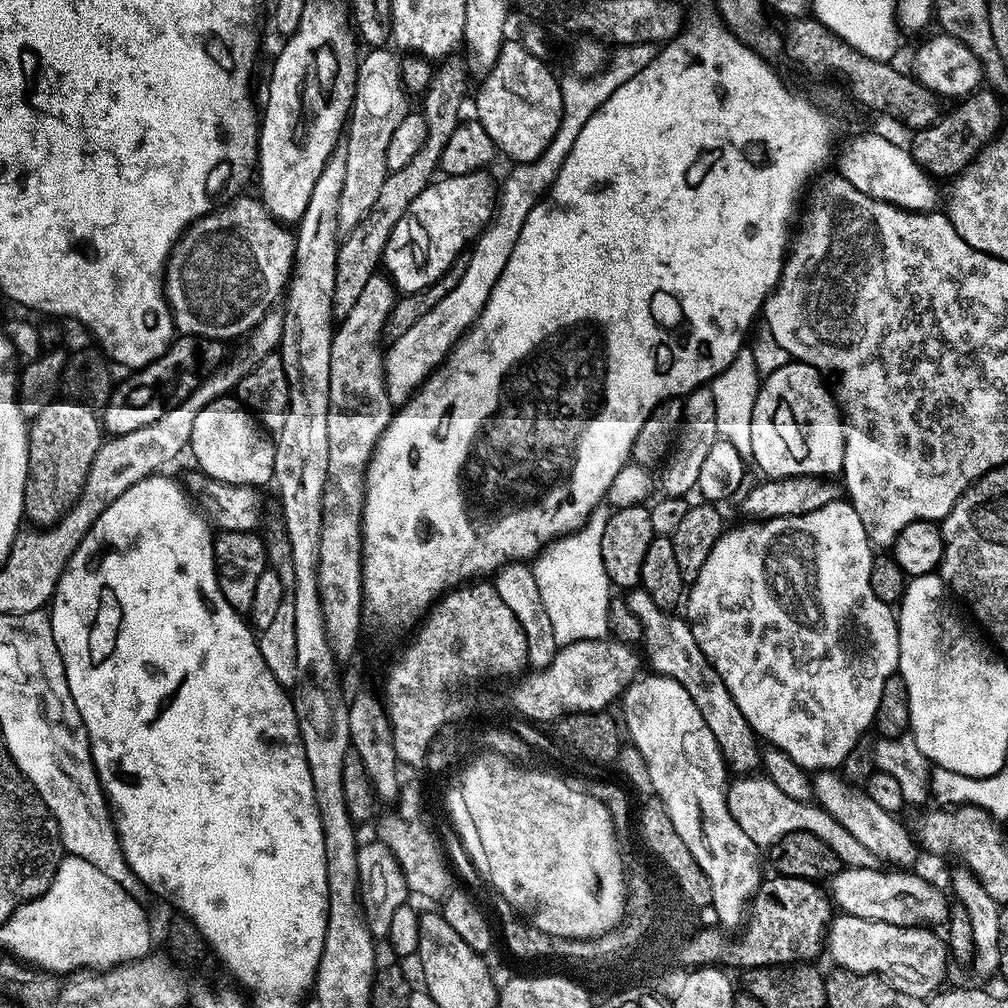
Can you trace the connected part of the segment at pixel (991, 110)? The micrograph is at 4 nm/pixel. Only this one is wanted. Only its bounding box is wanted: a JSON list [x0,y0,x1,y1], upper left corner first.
[910,90,1005,178]

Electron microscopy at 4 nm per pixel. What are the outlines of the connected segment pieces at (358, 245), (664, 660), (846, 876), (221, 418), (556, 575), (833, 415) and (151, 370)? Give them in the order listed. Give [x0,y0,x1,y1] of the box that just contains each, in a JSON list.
[[333,59,470,318],[626,586,760,764],[829,868,950,927],[190,394,276,486],[533,502,614,646],[750,363,846,478],[102,335,225,436]]

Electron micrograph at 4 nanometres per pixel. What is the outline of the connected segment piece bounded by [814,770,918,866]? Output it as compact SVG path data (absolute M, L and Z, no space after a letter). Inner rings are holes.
M820 770L815 773L815 799L818 804L858 838L879 861L890 860L889 863L894 866L912 866L916 860L916 852L918 853L918 841L909 825L907 828L899 820L899 815L882 810L882 806L877 806L874 798L862 794L861 789L859 792L858 789L851 788L840 774L836 770Z

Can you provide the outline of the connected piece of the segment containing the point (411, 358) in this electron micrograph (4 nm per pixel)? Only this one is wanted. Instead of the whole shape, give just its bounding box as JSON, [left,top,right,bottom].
[384,42,658,406]

